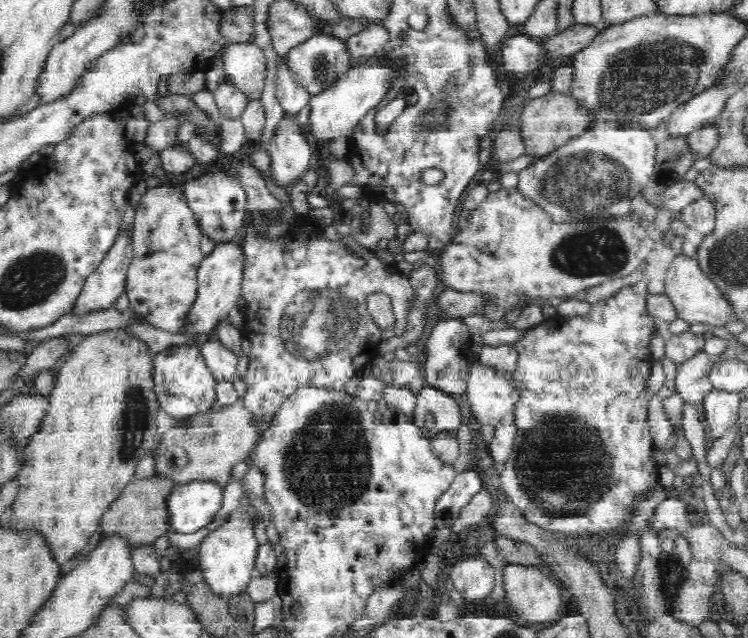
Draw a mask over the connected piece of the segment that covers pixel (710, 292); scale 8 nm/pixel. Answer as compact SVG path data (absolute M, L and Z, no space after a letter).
M683 252L672 254L672 260L668 262L668 268L664 272L665 282L663 283L664 294L672 301L677 318L688 323L704 323L707 325L723 326L725 322L732 321L728 305L724 298L720 298L717 287L706 278L696 258Z

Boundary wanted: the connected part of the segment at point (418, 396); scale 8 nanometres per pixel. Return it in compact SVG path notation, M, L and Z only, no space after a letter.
M424 386L414 394L409 420L431 439L442 431L453 432L461 422L455 398L436 387Z

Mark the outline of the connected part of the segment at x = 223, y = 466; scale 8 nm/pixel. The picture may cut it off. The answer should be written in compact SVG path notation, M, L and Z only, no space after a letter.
M241 401L222 407L218 412L200 412L184 422L174 422L159 436L152 450L155 476L174 484L212 481L224 490L233 481L230 471L237 462L250 456L260 439L257 424Z

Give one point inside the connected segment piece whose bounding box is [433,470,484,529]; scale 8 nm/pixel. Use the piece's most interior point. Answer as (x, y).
(466, 484)

